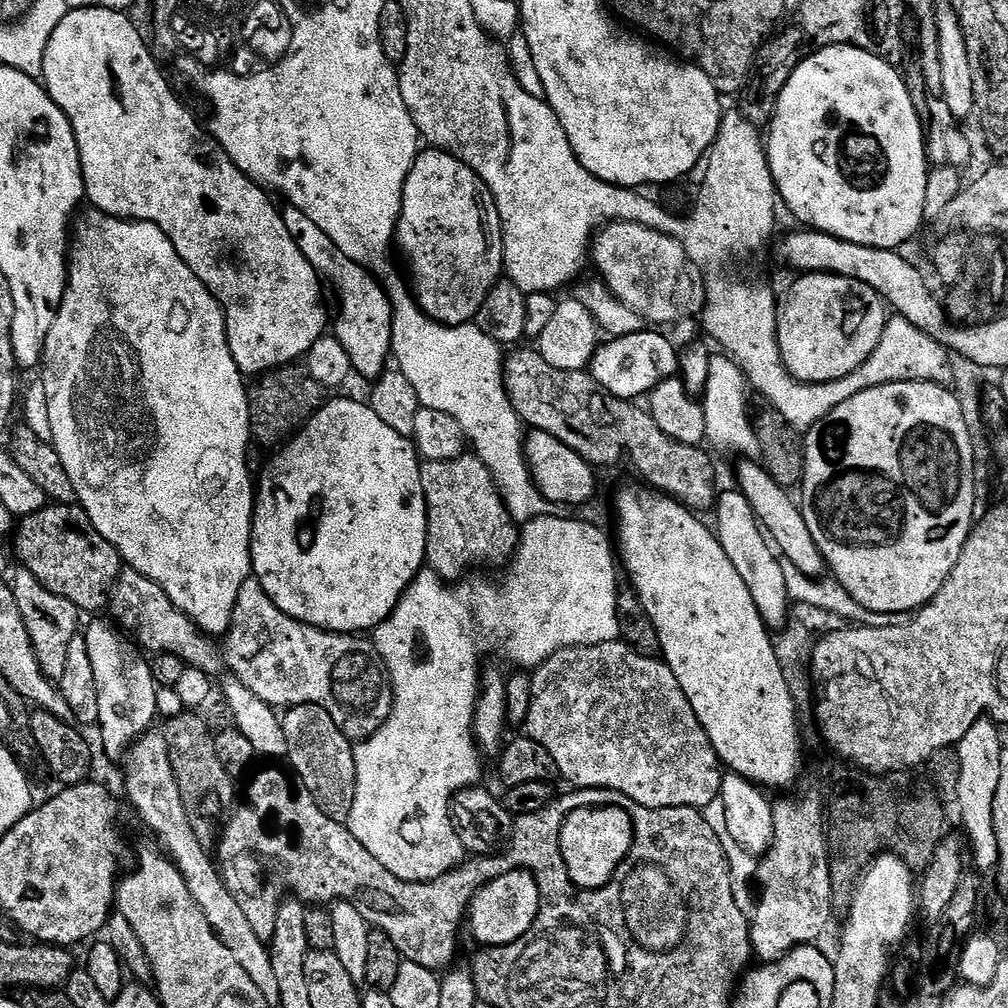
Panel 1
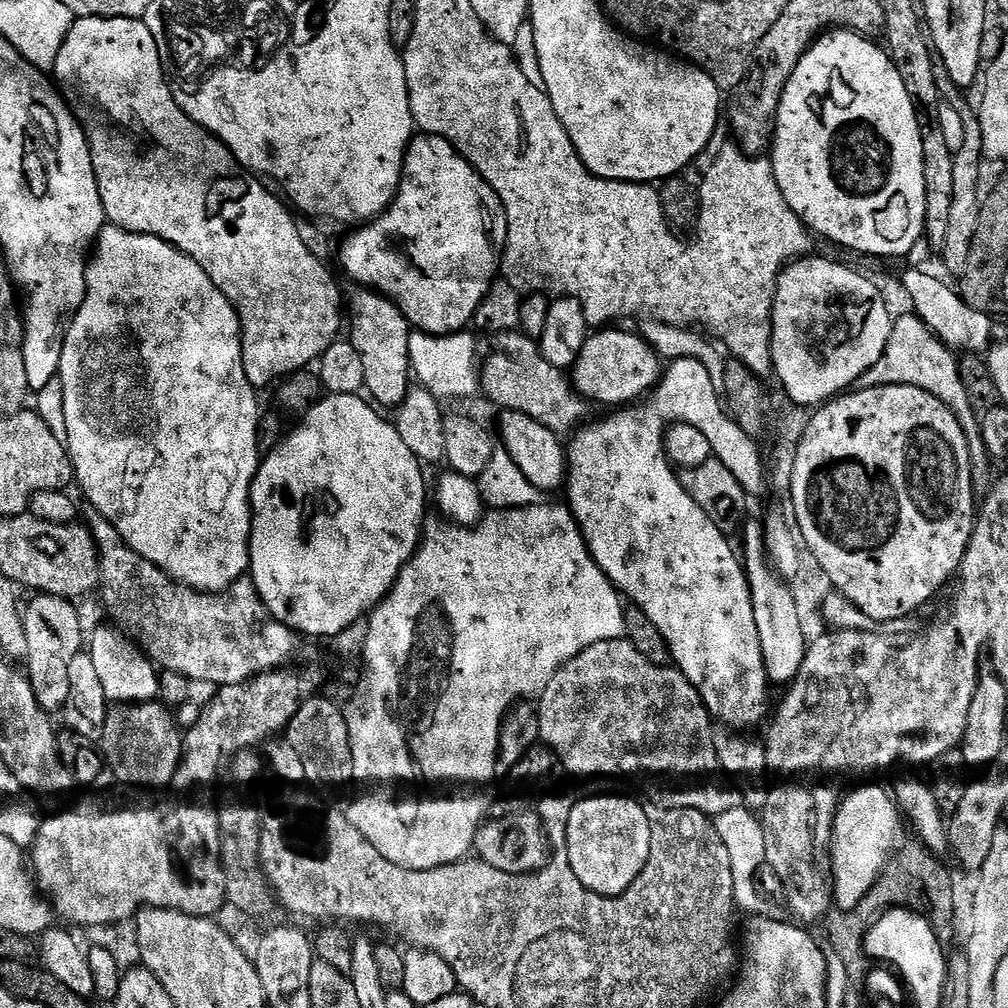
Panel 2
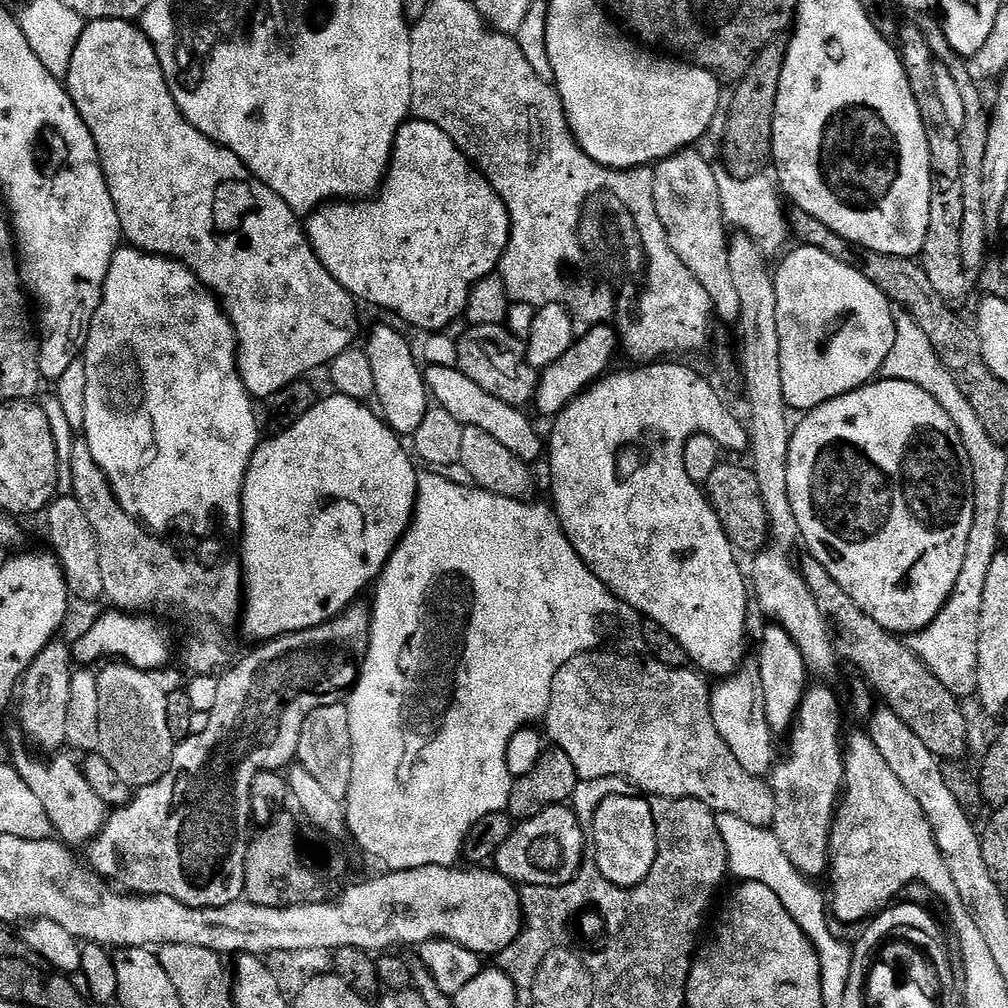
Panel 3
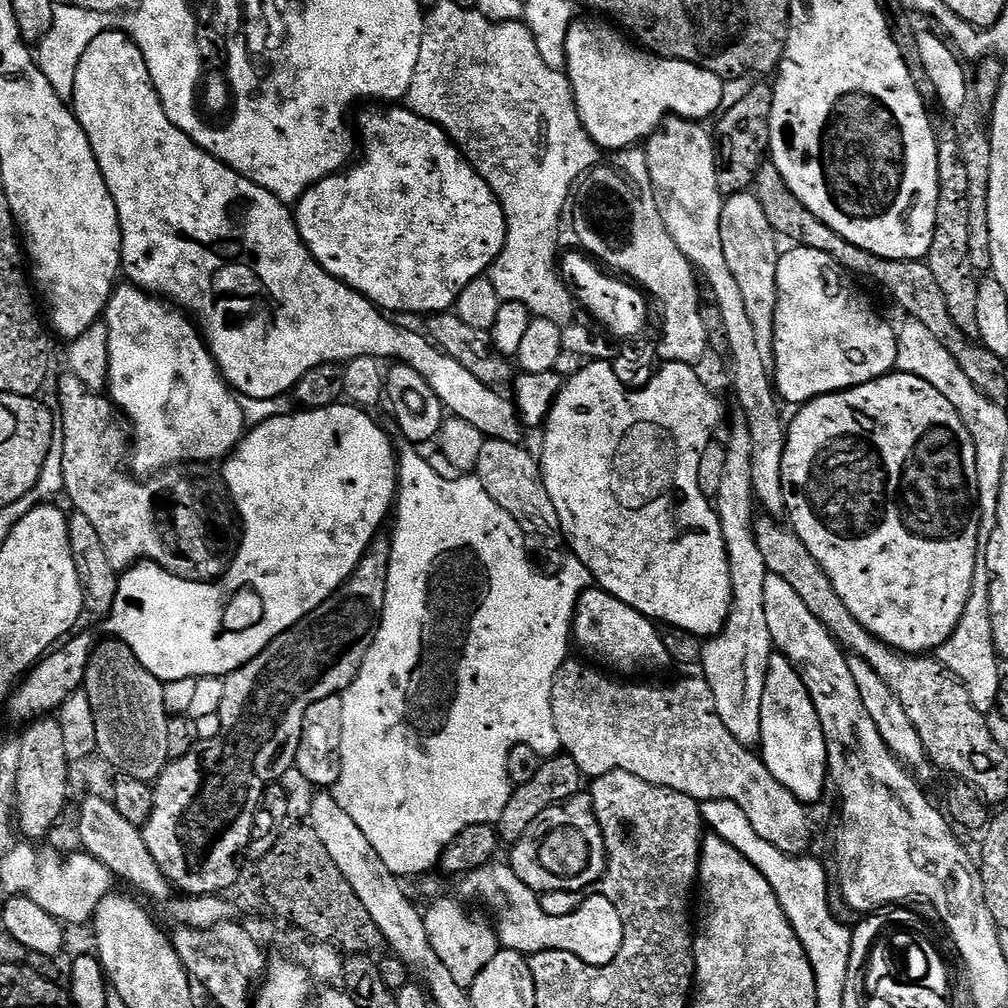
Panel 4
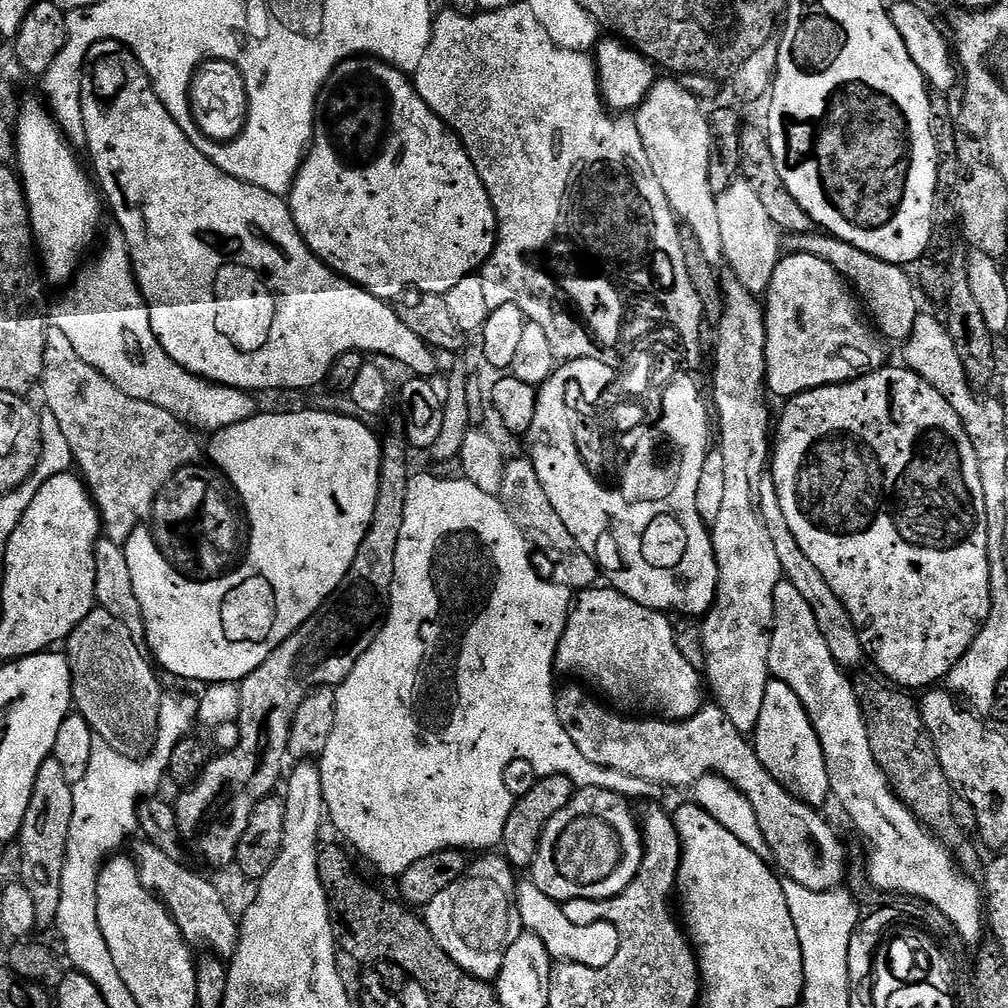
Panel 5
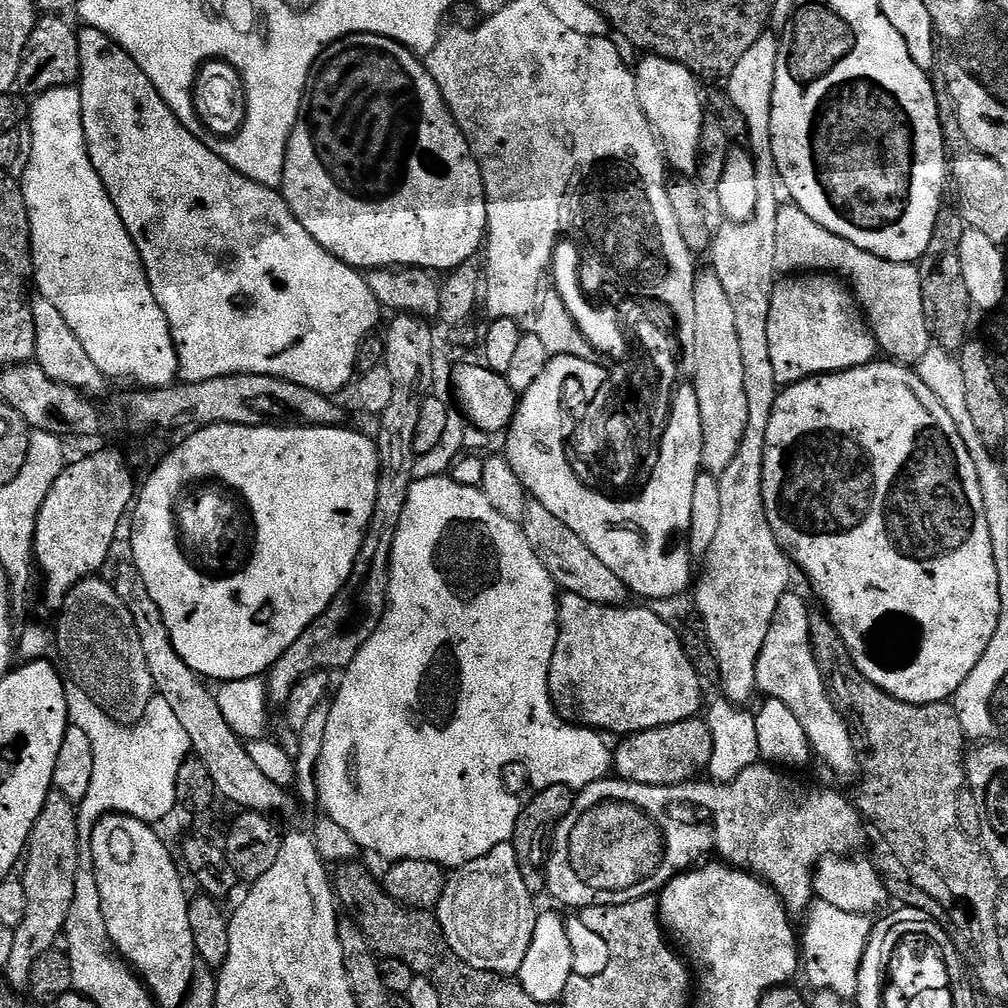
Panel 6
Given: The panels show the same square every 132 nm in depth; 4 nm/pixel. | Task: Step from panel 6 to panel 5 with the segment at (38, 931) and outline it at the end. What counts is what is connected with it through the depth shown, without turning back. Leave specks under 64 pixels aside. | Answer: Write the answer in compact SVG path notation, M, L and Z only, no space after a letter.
M53 758L47 760L36 779L36 793L28 807L28 816L20 828L18 859L21 862L21 883L34 897L34 914L41 929L51 929L58 918L59 903L62 902L62 872L66 866L66 848L70 834L70 820L74 818L74 794L72 784L66 782L62 766Z

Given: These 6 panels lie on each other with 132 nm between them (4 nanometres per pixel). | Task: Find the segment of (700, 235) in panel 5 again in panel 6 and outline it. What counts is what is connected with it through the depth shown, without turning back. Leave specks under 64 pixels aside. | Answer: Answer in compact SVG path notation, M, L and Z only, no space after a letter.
M645 55L634 68L636 85L638 86L638 102L642 106L642 114L646 114L646 122L650 122L650 130L655 134L656 141L669 169L681 177L695 177L696 163L700 157L700 139L706 115L706 96L700 93L698 78L686 66L678 62L670 62L661 56Z

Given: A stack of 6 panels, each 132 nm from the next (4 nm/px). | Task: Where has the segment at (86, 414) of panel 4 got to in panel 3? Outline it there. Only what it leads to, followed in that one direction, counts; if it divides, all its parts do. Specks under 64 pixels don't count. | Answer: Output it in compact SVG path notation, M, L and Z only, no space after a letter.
M83 438L77 439L72 448L70 467L71 495L82 502L82 510L86 510L86 518L90 518L98 538L98 562L102 565L104 596L112 603L109 605L133 614L152 614L155 608L160 612L177 612L186 623L196 627L189 630L184 649L178 652L189 673L211 676L227 669L237 655L231 628L241 623L244 606L241 571L236 564L208 571L175 557L164 541L122 510L106 474L94 462L94 454L90 454L90 446Z

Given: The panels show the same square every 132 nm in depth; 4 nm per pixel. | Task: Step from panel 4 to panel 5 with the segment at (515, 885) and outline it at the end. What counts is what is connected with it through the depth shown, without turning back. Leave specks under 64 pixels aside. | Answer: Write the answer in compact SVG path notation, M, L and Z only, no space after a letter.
M525 882L517 887L516 905L525 929L533 932L544 943L553 961L601 968L613 960L614 954L618 954L620 935L614 925L606 920L577 922L566 918L563 907L546 894L542 894L542 890L538 890L534 883Z

